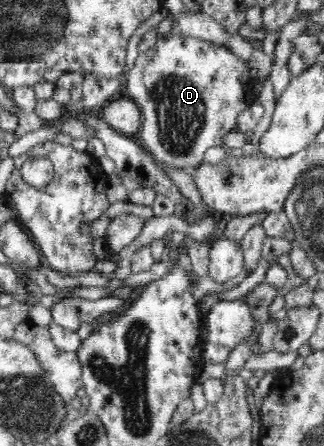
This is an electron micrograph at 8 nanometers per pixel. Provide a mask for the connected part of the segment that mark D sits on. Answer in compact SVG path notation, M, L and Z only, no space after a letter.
M168 33L150 50L140 53L126 75L126 92L139 105L142 125L139 131L141 144L159 165L181 168L192 172L204 162L204 154L211 146L221 145L223 136L237 129L237 116L252 105L252 86L248 63L231 52L228 46Z

